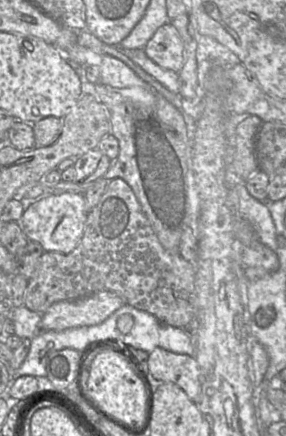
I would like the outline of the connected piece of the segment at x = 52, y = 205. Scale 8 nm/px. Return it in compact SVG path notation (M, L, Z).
M52 194L31 205L26 205L20 224L27 238L39 243L46 252L69 254L83 237L88 213L84 194Z

